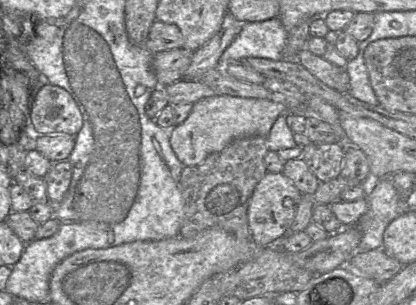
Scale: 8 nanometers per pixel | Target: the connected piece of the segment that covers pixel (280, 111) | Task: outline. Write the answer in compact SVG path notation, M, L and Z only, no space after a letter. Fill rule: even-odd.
M215 95L194 103L186 120L169 130L170 146L183 166L197 166L209 155L223 150L236 138L245 136L267 138L276 119L287 113L293 112L287 112L287 107L280 102Z

